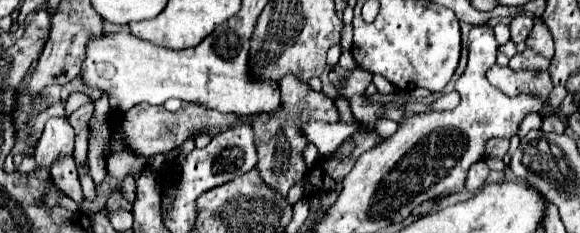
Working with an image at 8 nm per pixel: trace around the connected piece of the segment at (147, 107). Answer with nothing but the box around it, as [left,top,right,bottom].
[122,102,244,154]

